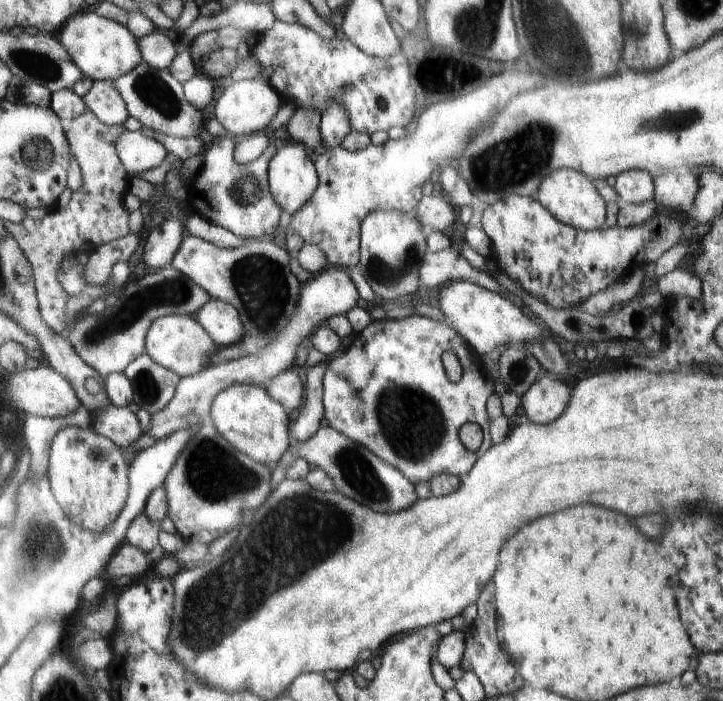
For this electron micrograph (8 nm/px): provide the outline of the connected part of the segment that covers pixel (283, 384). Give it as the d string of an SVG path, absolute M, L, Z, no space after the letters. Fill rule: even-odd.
M291 368L282 371L264 389L274 400L283 404L283 407L289 411L300 406L303 391L302 382L298 373Z

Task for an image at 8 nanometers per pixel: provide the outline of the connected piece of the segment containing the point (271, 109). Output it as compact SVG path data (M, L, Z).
M264 80L227 81L221 87L220 98L216 100L214 106L214 116L224 126L228 134L242 139L247 138L249 135L262 133L262 130L274 118L274 114L278 112L280 98L278 98L276 88L273 88L272 84Z

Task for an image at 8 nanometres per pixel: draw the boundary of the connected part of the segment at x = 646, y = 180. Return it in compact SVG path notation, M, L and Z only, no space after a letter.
M630 169L615 177L614 188L621 203L640 204L653 200L653 178L649 172Z

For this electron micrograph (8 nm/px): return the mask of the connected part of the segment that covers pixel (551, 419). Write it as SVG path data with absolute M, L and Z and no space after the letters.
M552 374L534 381L521 398L521 406L526 418L534 424L541 425L554 423L564 410L567 410L570 402L566 384Z

